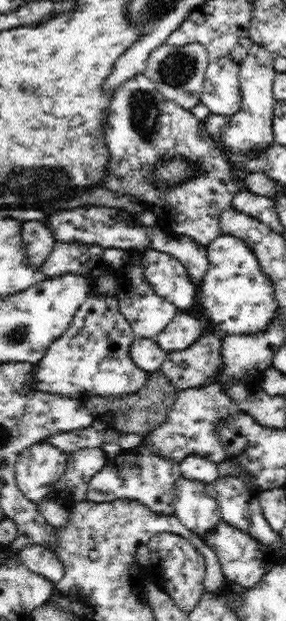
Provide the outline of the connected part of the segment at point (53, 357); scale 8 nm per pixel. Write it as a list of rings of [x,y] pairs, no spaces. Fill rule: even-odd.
[[[93,295],[88,296],[80,309],[74,314],[70,327],[55,339],[45,351],[42,359],[34,364],[35,375],[30,386],[46,394],[58,394],[64,398],[85,400],[90,396],[102,398],[124,398],[136,393],[146,382],[150,373],[142,370],[129,356],[130,346],[136,338],[133,329],[122,315],[117,296]]]

